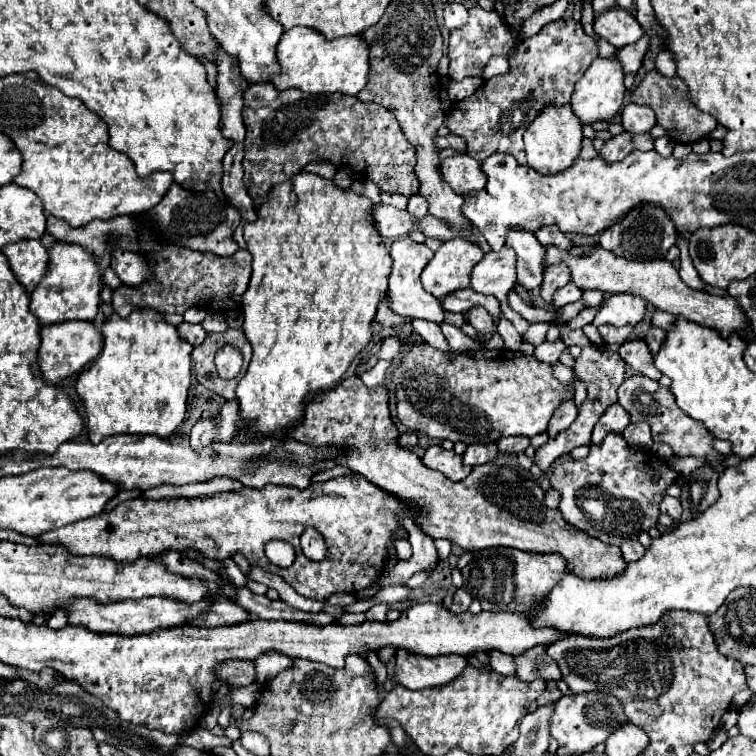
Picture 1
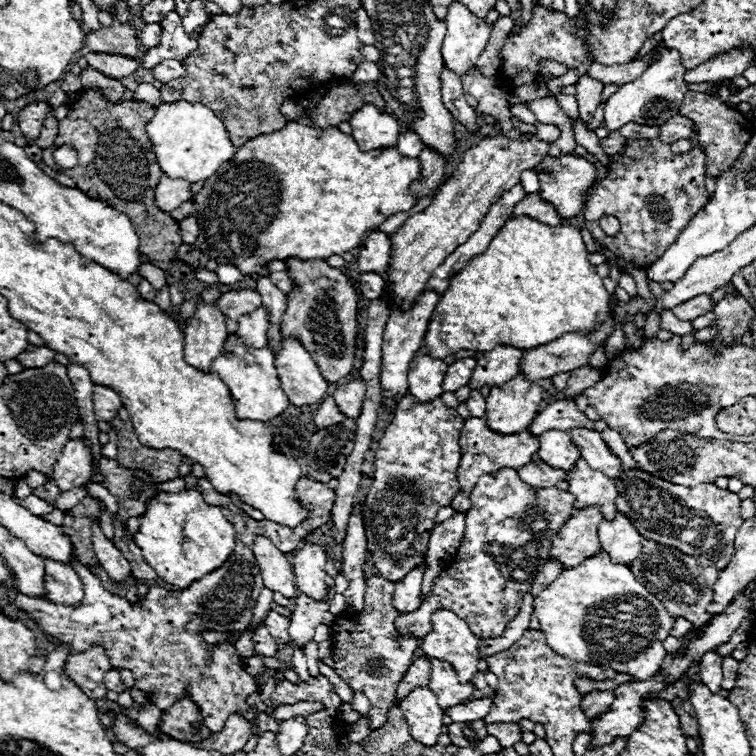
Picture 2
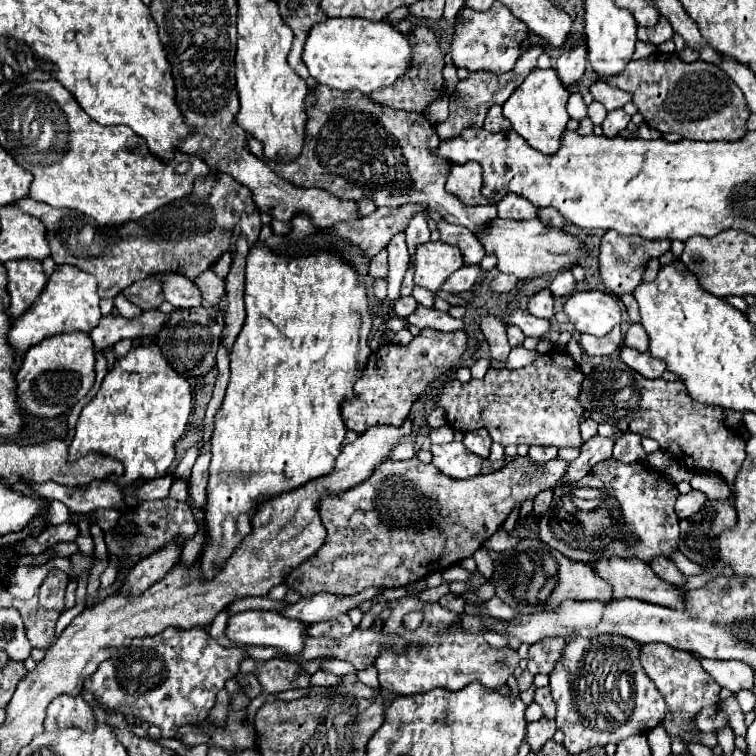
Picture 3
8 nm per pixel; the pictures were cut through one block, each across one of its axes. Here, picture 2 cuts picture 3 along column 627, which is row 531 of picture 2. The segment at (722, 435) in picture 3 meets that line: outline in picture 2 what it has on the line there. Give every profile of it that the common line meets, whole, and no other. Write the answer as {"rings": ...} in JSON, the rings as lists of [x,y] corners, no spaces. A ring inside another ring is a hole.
{"rings":[[[404,394],[398,400],[394,418],[384,430],[384,436],[378,440],[374,456],[374,484],[368,488],[362,508],[368,554],[372,564],[384,578],[398,582],[422,562],[422,556],[426,554],[428,548],[428,538],[434,528],[436,512],[444,506],[450,506],[450,500],[458,494],[460,486],[456,470],[460,464],[459,438],[462,424],[464,420],[458,416],[456,408],[444,406],[440,398],[422,404],[412,394]]]}

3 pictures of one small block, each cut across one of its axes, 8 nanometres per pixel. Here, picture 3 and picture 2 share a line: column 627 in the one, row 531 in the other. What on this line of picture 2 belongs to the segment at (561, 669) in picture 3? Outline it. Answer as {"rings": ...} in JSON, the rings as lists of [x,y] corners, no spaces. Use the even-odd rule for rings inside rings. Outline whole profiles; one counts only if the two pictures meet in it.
{"rings":[[[624,468],[620,478],[616,478],[616,490],[616,510],[626,514],[626,518],[634,522],[638,534],[646,540],[672,546],[716,570],[724,570],[726,564],[730,564],[736,532],[744,524],[744,518],[740,516],[742,500],[736,492],[730,492],[728,488],[722,490],[716,484],[698,484],[694,488],[678,486],[652,476],[642,468]]]}

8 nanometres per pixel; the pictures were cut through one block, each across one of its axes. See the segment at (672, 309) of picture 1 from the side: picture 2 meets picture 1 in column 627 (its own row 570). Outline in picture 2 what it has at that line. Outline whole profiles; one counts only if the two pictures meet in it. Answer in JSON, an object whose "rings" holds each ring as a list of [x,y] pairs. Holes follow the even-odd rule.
{"rings":[[[266,536],[254,538],[252,552],[266,588],[284,594],[286,598],[298,596],[298,588],[294,584],[294,570],[284,552],[280,552]]]}

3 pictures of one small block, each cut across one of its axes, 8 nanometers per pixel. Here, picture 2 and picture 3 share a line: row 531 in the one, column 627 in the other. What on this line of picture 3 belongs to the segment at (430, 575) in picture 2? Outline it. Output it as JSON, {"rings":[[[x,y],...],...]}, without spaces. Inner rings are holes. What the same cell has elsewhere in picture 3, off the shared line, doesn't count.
{"rings":[[[622,434],[622,438],[614,444],[614,454],[612,458],[618,460],[618,462],[624,462],[624,464],[632,464],[632,462],[638,462],[638,460],[644,460],[646,458],[646,452],[642,450],[642,444],[640,444],[640,436],[638,434]]]}

